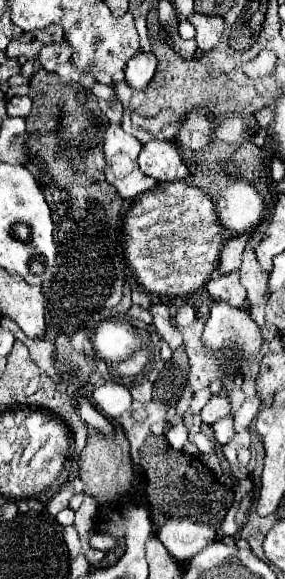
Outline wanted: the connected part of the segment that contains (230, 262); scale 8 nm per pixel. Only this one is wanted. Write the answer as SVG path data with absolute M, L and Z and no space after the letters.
M240 234L240 236L230 238L224 244L224 250L220 254L220 266L218 266L220 274L228 274L228 272L234 272L240 268L240 258L246 248L246 242L248 242L248 234Z

